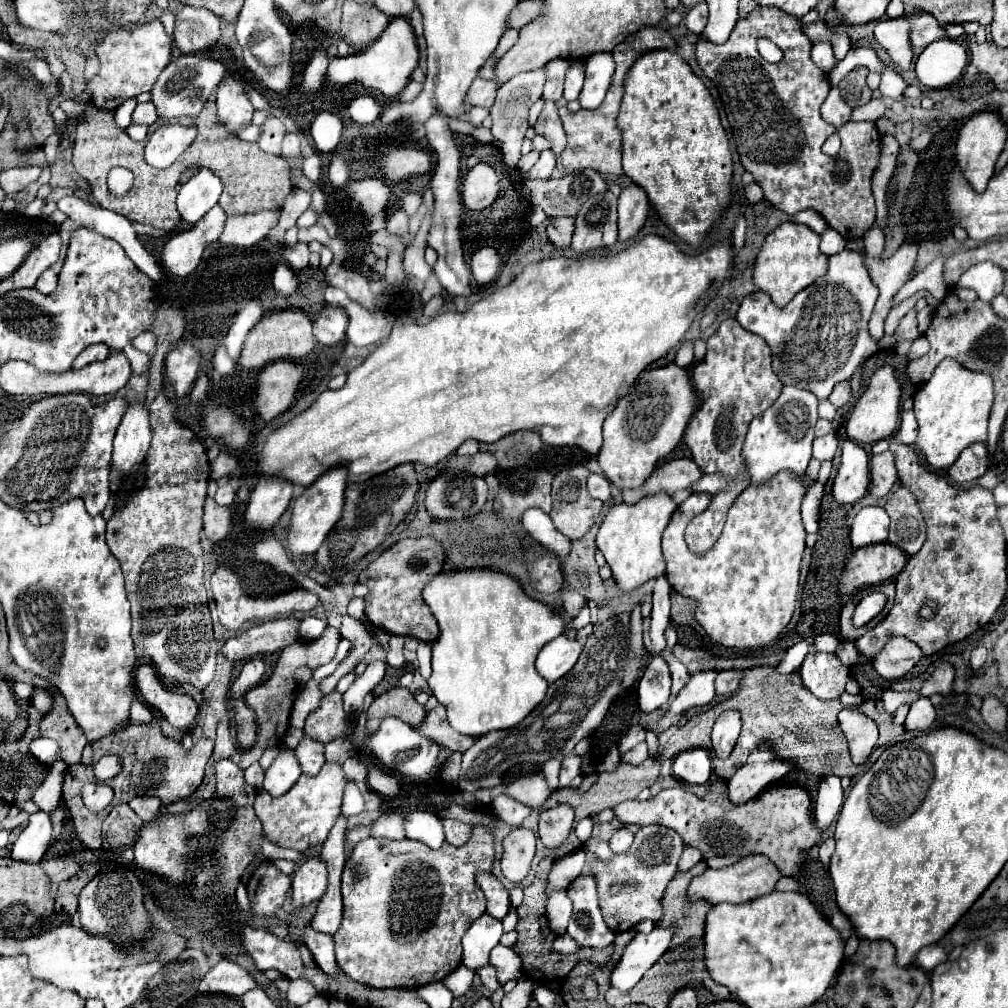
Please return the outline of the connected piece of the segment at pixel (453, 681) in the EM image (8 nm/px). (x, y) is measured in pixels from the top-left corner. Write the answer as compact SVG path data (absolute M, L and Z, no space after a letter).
M489 569L441 571L429 579L423 599L439 623L439 637L431 643L433 673L429 677L429 689L447 707L449 725L469 737L483 737L493 729L509 729L521 723L541 703L549 687L537 673L535 659L543 645L565 633L569 625L563 623L557 611L527 597L513 577Z

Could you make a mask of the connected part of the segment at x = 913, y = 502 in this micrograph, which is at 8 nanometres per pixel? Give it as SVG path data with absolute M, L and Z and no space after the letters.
M899 487L887 501L891 517L889 543L903 549L909 557L925 543L925 521L917 507L917 499L907 487Z

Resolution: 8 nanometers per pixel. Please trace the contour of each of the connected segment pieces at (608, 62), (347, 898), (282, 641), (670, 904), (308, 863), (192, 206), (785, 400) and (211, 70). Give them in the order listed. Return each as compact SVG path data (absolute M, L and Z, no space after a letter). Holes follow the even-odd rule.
M595 53L587 59L587 77L583 91L579 95L579 103L583 109L595 109L601 105L611 85L613 71L615 71L615 61L611 53Z
M479 825L473 827L473 835L471 835L467 845L455 847L455 845L443 843L443 847L439 851L433 851L427 845L423 845L419 841L413 841L413 839L393 841L393 839L367 837L361 843L357 843L355 849L353 849L353 855L347 859L345 869L343 869L343 923L341 923L339 931L333 935L339 967L353 981L359 981L359 983L363 983L367 987L375 987L375 989L393 989L393 987L413 989L413 987L421 987L429 981L445 979L445 975L449 975L461 963L461 937L465 935L469 925L485 913L485 897L483 897L481 887L475 883L475 873L479 869L489 869L491 871L491 865L493 865L493 835L485 827L479 827Z
M273 619L261 625L253 625L231 637L223 645L223 655L229 661L251 659L259 653L275 653L299 639L299 619Z
M699 861L687 873L677 873L673 877L673 883L669 883L669 887L665 889L665 915L661 917L661 923L657 923L657 925L675 927L673 943L669 949L677 949L677 947L681 947L681 943L685 943L689 939L703 937L705 915L711 909L711 905L705 901L689 903L685 891L689 887L691 879L701 875L705 869L707 869L707 863Z
M319 857L303 859L293 873L293 885L291 885L291 905L293 909L309 907L311 903L317 903L327 889L327 867Z
M201 167L179 189L177 211L179 211L181 219L185 219L187 223L199 221L213 205L217 205L221 191L223 191L221 179L213 171Z
M785 385L779 399L767 411L763 411L763 415L751 421L743 447L743 457L747 471L751 475L751 485L763 483L783 469L799 475L805 473L807 463L811 459L813 429L817 423L817 405L819 401L811 391Z
M181 55L179 59L171 61L161 71L161 75L157 77L157 81L155 81L153 89L151 89L151 103L155 105L157 115L161 119L173 119L173 117L183 117L183 115L195 117L201 111L201 107L207 103L213 89L221 83L223 75L225 75L225 67L219 61L205 59L201 55ZM195 91L199 91L201 95L191 99L189 95L195 93Z

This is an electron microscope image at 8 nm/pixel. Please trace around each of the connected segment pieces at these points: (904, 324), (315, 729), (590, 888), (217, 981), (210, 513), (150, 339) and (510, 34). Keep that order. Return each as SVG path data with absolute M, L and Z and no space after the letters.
M911 309L903 319L901 319L901 323L899 323L899 327L897 327L897 331L895 331L895 345L897 343L901 343L901 341L915 341L917 337L921 337L921 333L919 333L919 327L917 327L917 311L915 309Z
M333 691L323 697L321 705L305 719L305 733L319 743L329 743L345 733L349 717L341 705L341 693Z
M579 875L569 887L567 895L573 901L573 917L567 933L579 947L609 947L615 933L605 925L597 905L597 887L591 875Z
M223 959L215 967L211 967L199 983L201 993L227 993L235 997L241 997L255 987L257 983L253 981L253 977L229 959Z
M211 497L205 501L205 517L203 517L203 535L217 543L231 533L231 511L227 507L217 505Z
M145 331L141 333L137 339L135 339L135 347L139 351L145 351L145 353L155 353L155 343L157 343L157 337L151 333L151 331Z
M507 29L494 52L495 58L499 60L511 47L513 47L518 37L519 29Z

